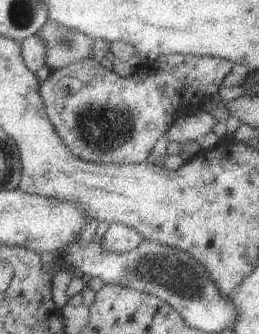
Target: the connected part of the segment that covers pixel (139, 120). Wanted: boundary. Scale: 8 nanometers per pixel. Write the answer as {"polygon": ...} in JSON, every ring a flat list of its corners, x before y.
{"polygon":[[173,54,138,65,133,75,120,77,90,57,50,71,41,83,41,97,57,135,75,157,96,164,140,164,148,161,158,139,170,130,181,114,202,109,206,100,219,93,224,77,234,64,211,56]]}

